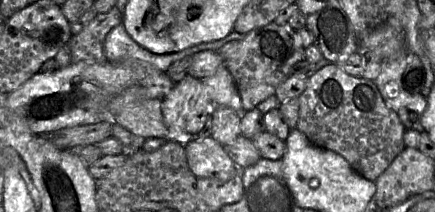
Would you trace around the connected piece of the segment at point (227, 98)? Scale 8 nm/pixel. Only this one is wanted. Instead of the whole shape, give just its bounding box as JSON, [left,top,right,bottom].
[203,66,245,113]

